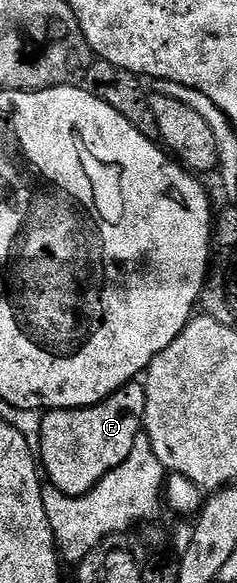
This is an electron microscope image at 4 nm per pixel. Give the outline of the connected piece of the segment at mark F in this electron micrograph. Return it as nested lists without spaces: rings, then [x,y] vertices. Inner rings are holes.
[[[132,381],[108,399],[92,407],[51,409],[42,416],[37,455],[50,486],[66,495],[87,495],[109,472],[117,469],[133,453],[133,445],[141,437],[145,424],[147,389],[142,382]]]

